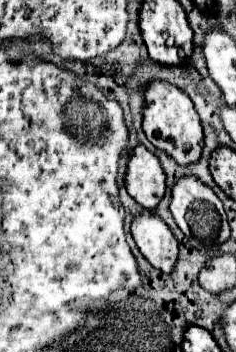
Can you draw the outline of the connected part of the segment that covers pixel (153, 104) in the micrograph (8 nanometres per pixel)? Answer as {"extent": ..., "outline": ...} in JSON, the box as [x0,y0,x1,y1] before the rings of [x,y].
{"extent":[142,81,202,165],"outline":[[[156,81],[150,83],[146,89],[146,107],[144,107],[144,121],[142,129],[148,137],[148,141],[158,149],[170,155],[178,165],[192,165],[198,163],[198,157],[202,157],[202,123],[200,117],[186,93],[176,89],[174,85]]]}

